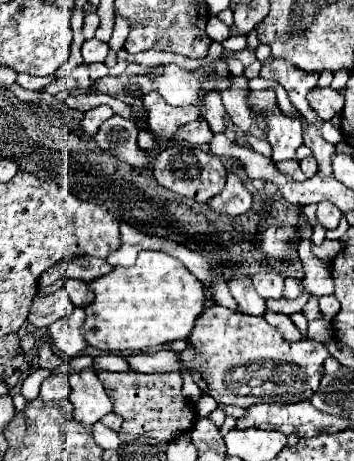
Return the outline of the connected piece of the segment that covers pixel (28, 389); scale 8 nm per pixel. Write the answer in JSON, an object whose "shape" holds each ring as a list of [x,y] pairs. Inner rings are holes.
{"shape":[[[38,367],[32,375],[26,377],[26,381],[24,381],[24,385],[22,385],[22,395],[24,395],[28,401],[30,401],[30,399],[36,399],[36,397],[38,397],[38,389],[40,389],[42,381],[44,381],[48,375],[50,375],[48,369]]]}

